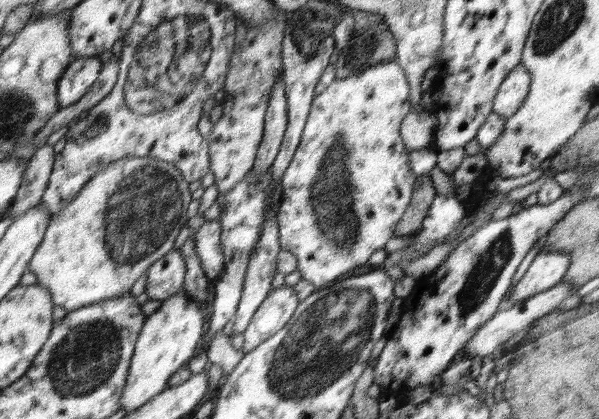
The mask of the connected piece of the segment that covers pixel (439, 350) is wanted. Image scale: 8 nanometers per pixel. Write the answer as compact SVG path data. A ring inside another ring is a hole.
M571 188L552 204L535 204L529 208L521 208L503 219L489 221L483 227L475 231L471 236L460 242L453 248L447 257L435 268L432 274L417 280L411 295L405 299L402 306L403 313L398 325L389 334L386 344L377 358L377 365L373 367L374 382L380 386L383 397L402 395L417 387L423 387L435 380L437 374L441 374L451 360L459 354L459 350L466 346L471 337L479 332L493 314L497 312L501 300L511 288L513 276L521 260L539 240L558 224L575 205L581 201L583 192L581 188Z

